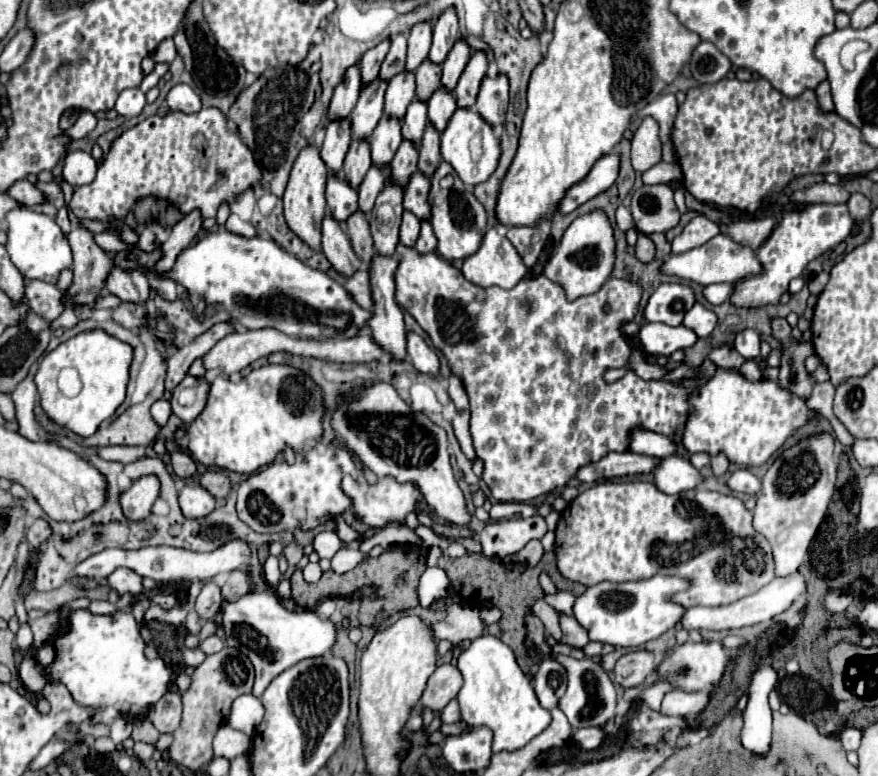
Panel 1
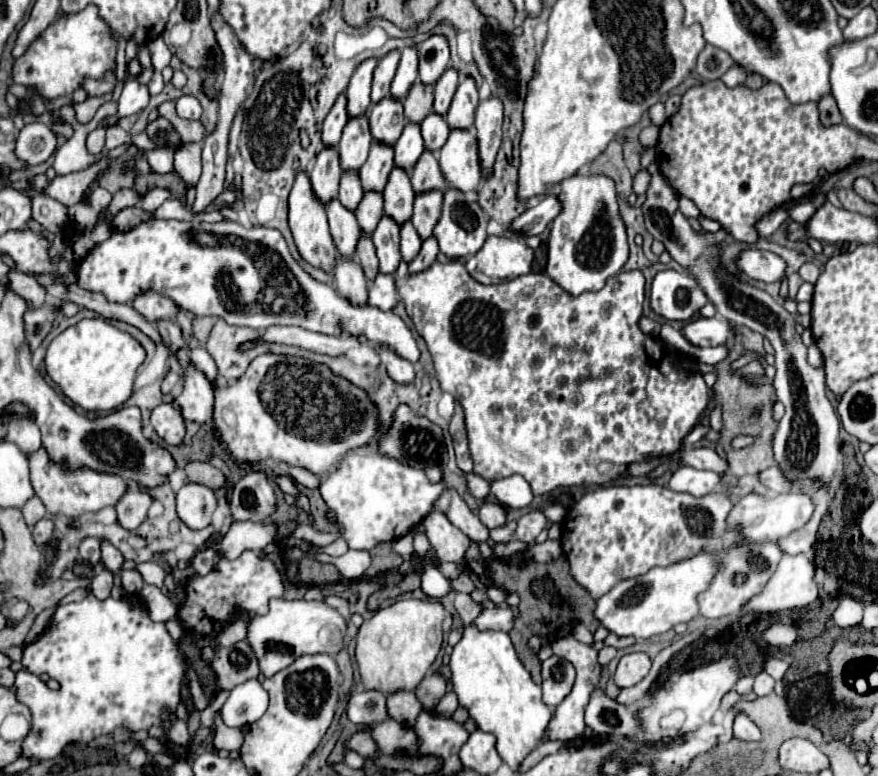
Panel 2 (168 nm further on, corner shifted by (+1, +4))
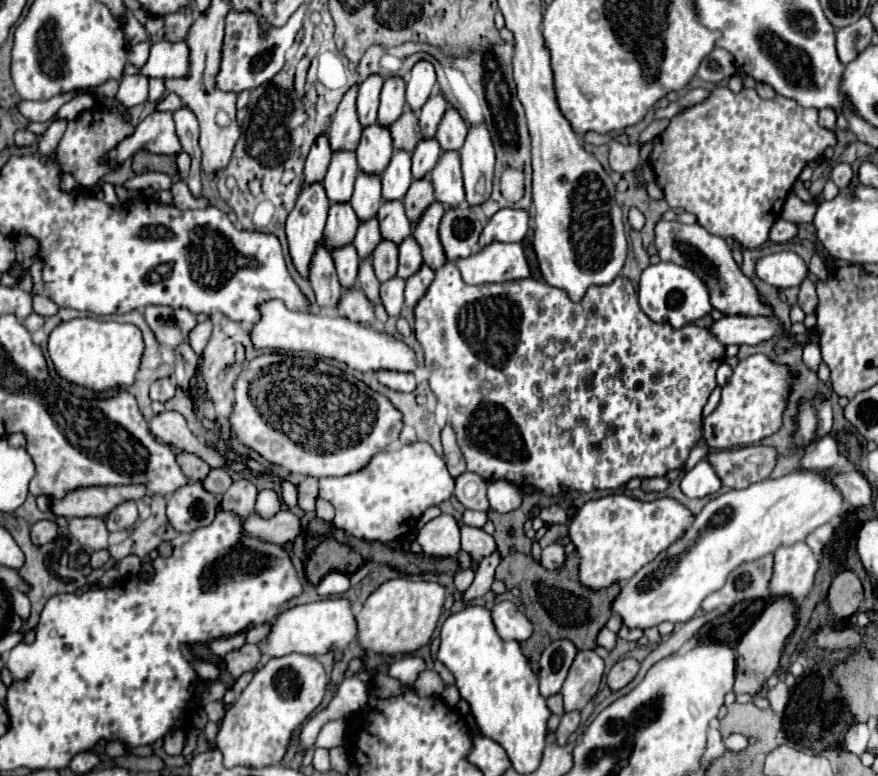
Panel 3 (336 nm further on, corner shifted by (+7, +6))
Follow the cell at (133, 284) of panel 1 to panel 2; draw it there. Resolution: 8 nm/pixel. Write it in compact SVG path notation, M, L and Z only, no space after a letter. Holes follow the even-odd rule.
M147 290L147 294L137 294L131 304L149 322L155 322L159 318L173 320L175 318L175 312L177 312L177 308L171 302L171 298L167 298L163 294L155 294L153 290Z

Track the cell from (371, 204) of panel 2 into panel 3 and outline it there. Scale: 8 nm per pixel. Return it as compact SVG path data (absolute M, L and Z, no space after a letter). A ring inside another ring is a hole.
M377 218L359 224L357 236L353 240L353 246L357 248L357 254L361 260L369 258L373 254L373 248L377 248L377 244L381 242L381 232L379 232L379 224Z

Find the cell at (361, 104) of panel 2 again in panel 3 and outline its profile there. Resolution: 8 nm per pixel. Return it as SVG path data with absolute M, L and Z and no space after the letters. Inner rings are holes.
M353 86L345 98L339 104L339 110L331 122L329 128L329 146L331 152L339 152L339 150L355 150L357 148L357 140L361 140L361 124L357 120L357 110L355 110L355 96L357 96L357 88Z

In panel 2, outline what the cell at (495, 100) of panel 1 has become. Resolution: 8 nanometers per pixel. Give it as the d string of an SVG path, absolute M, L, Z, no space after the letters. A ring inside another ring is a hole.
M489 96L479 102L475 112L475 130L479 140L479 160L483 166L483 176L491 174L495 154L501 146L501 124L503 124L503 102Z

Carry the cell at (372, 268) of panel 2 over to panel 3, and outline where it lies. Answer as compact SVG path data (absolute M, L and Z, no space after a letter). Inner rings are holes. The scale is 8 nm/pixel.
M363 260L359 264L359 288L365 292L365 296L373 302L373 304L381 304L381 296L379 296L379 280L373 272L373 266L371 266L371 260Z

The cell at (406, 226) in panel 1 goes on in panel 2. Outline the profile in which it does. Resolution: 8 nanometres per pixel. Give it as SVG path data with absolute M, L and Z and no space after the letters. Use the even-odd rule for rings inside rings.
M407 220L401 226L401 256L403 256L403 260L411 262L417 256L419 246L421 246L421 238L419 238L415 226L411 224L411 220Z

